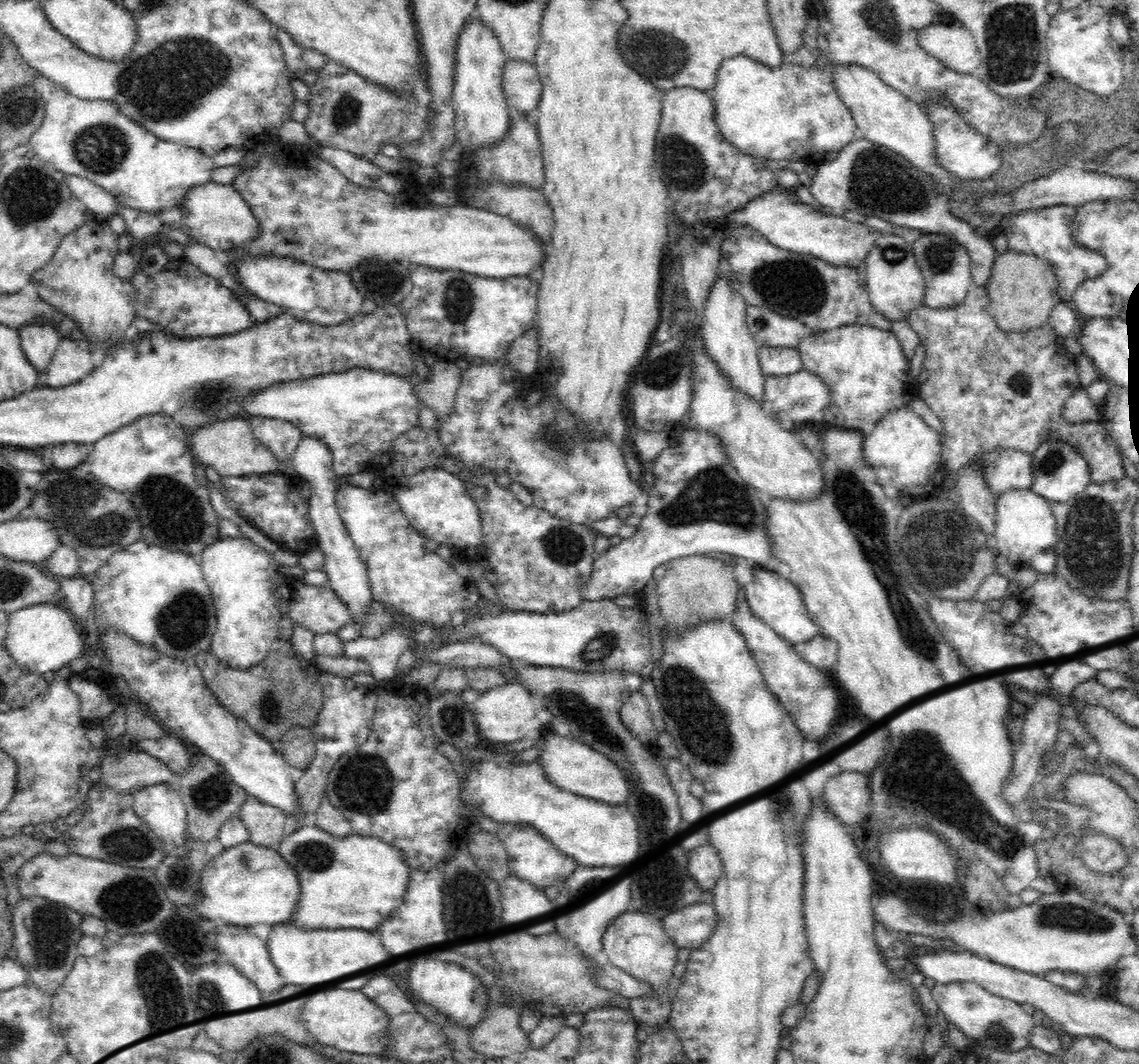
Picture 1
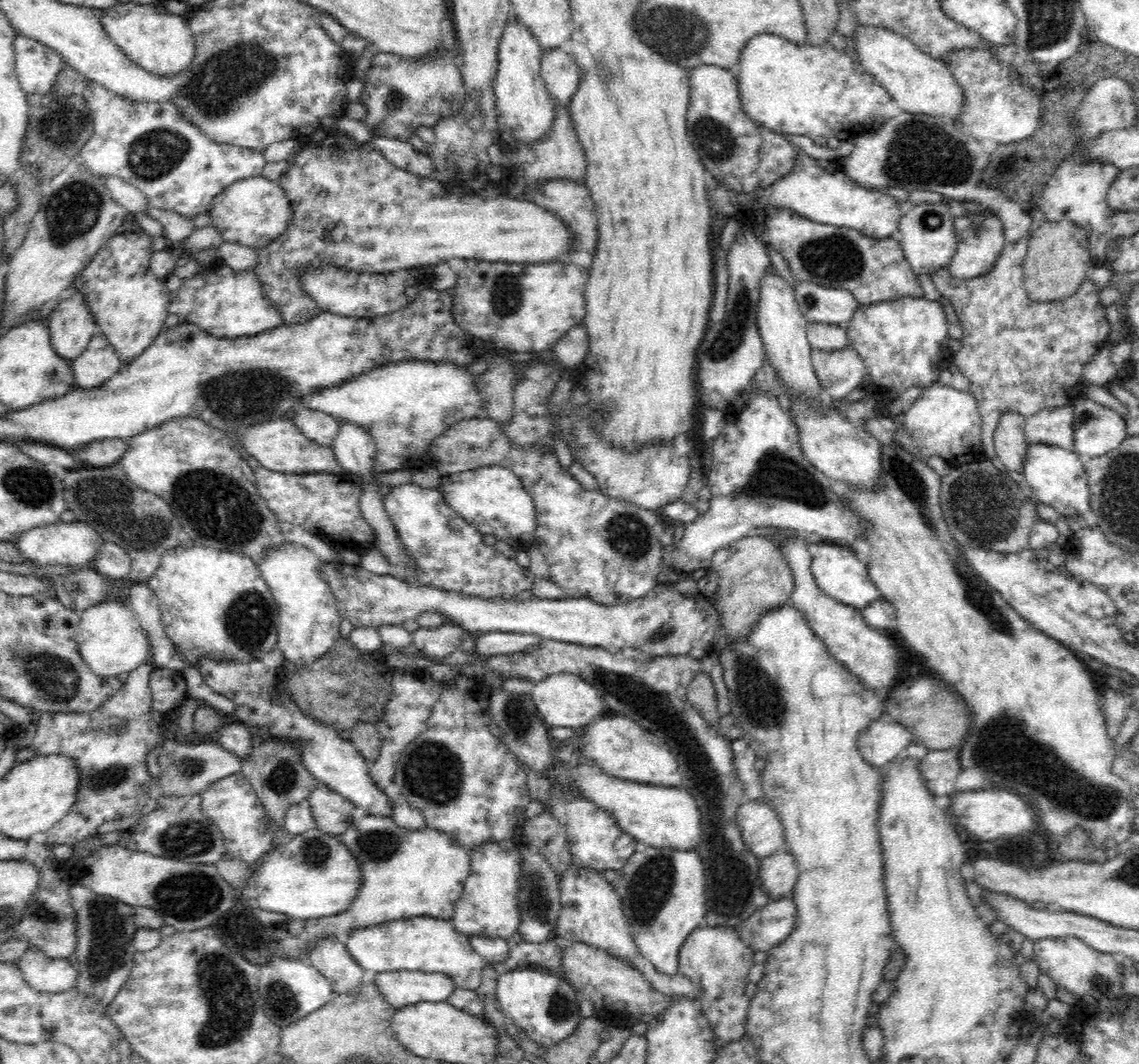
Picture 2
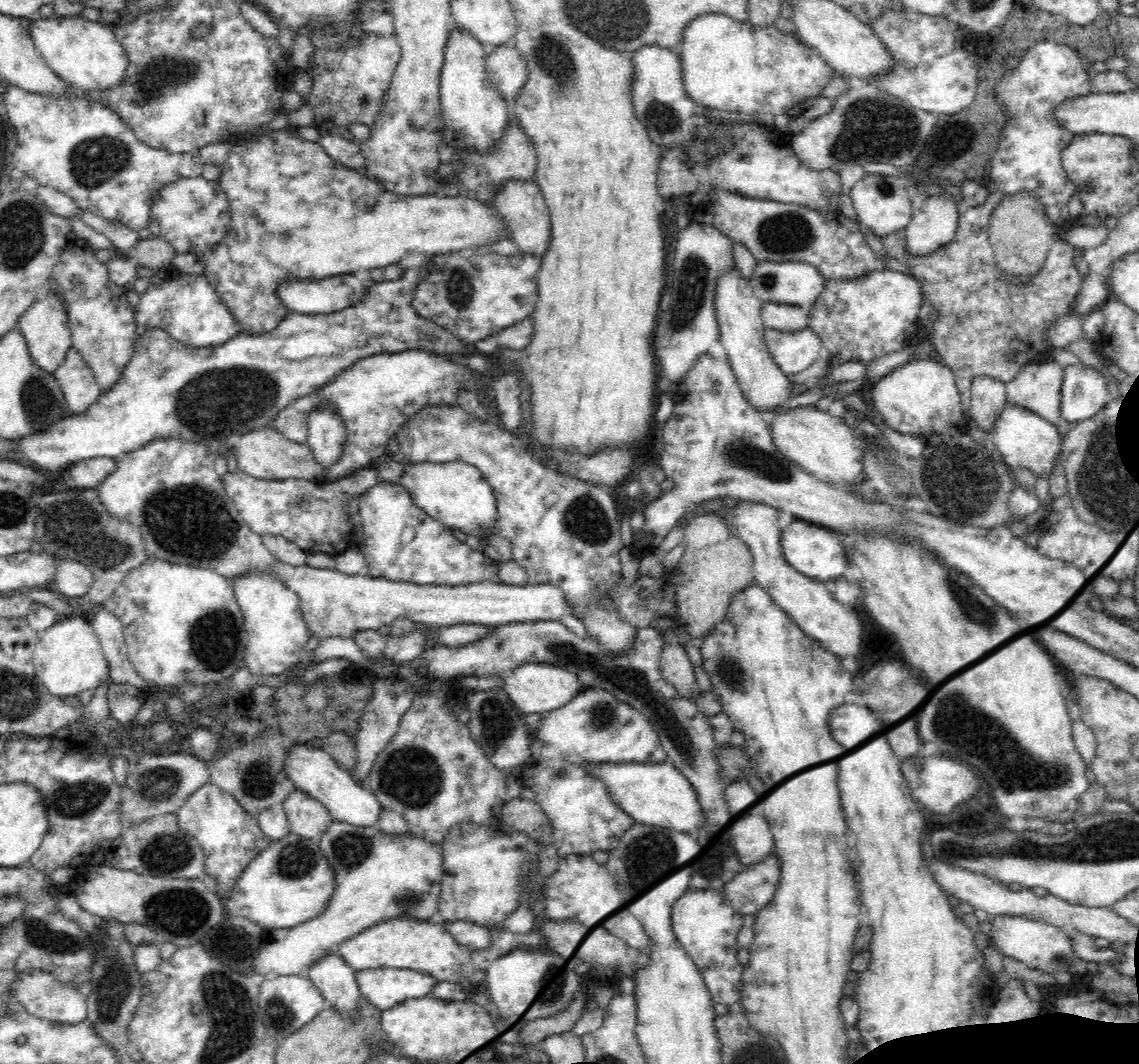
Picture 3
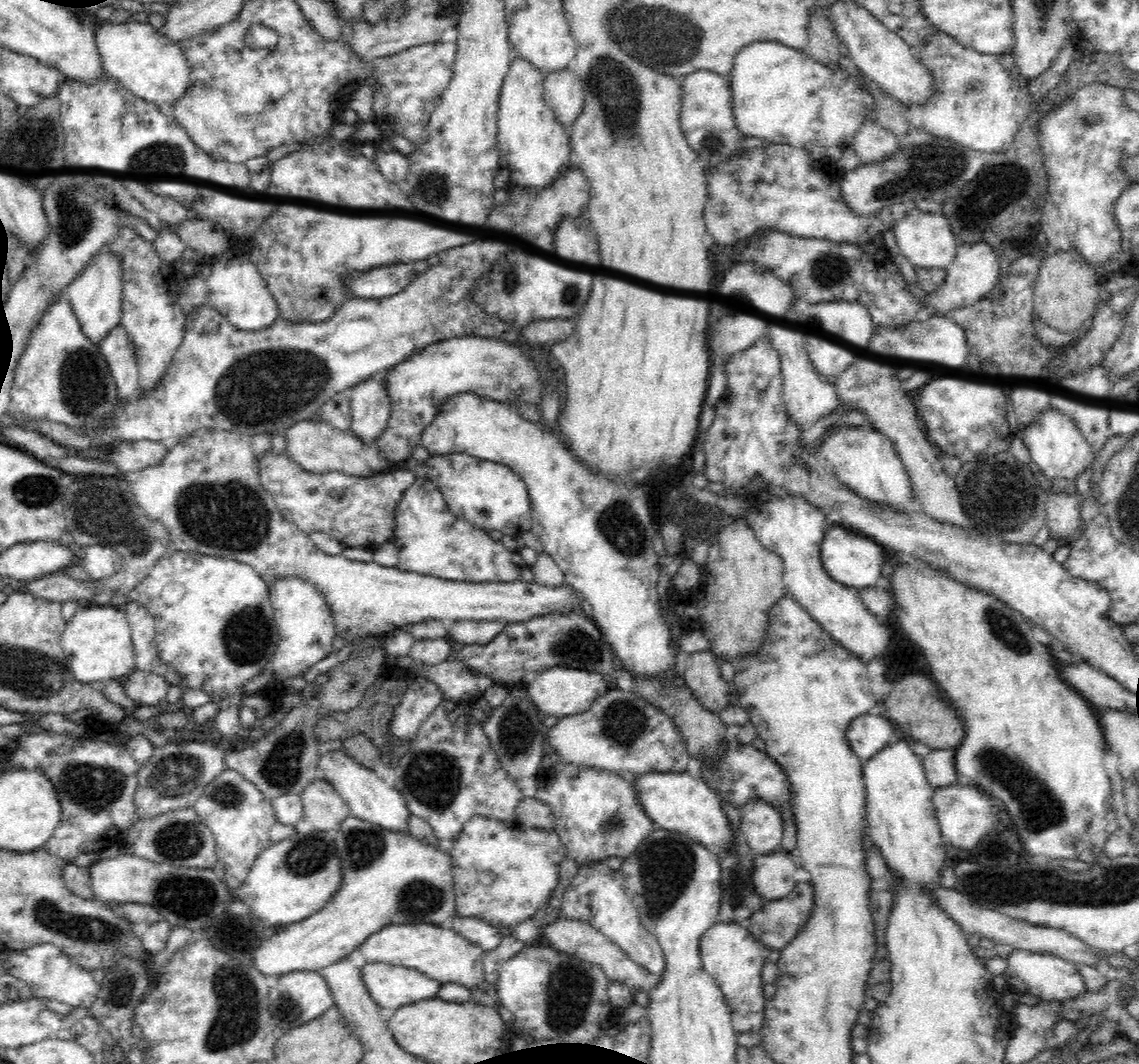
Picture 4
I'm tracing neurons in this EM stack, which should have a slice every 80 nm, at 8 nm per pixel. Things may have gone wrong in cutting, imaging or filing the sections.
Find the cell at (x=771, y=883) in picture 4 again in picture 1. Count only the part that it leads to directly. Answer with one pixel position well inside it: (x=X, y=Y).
(x=704, y=865)

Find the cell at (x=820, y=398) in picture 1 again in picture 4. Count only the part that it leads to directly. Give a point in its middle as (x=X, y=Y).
(x=828, y=357)

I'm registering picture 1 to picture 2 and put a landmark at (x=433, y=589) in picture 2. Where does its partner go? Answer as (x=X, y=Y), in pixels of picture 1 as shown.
(x=376, y=600)

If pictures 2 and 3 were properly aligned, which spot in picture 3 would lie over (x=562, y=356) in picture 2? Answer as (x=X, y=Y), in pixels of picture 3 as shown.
(x=514, y=344)

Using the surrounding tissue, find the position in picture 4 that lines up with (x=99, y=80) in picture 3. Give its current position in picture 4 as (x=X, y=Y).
(x=155, y=85)

